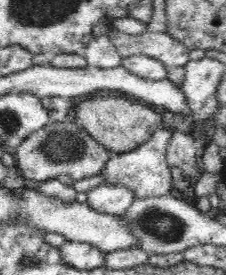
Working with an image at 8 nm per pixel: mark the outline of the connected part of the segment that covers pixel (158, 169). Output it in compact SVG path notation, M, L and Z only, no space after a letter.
M162 128L138 149L126 153L110 153L110 160L101 173L104 183L122 184L134 193L135 198L168 196L173 188L171 167L167 164L166 154L172 136L172 131Z

